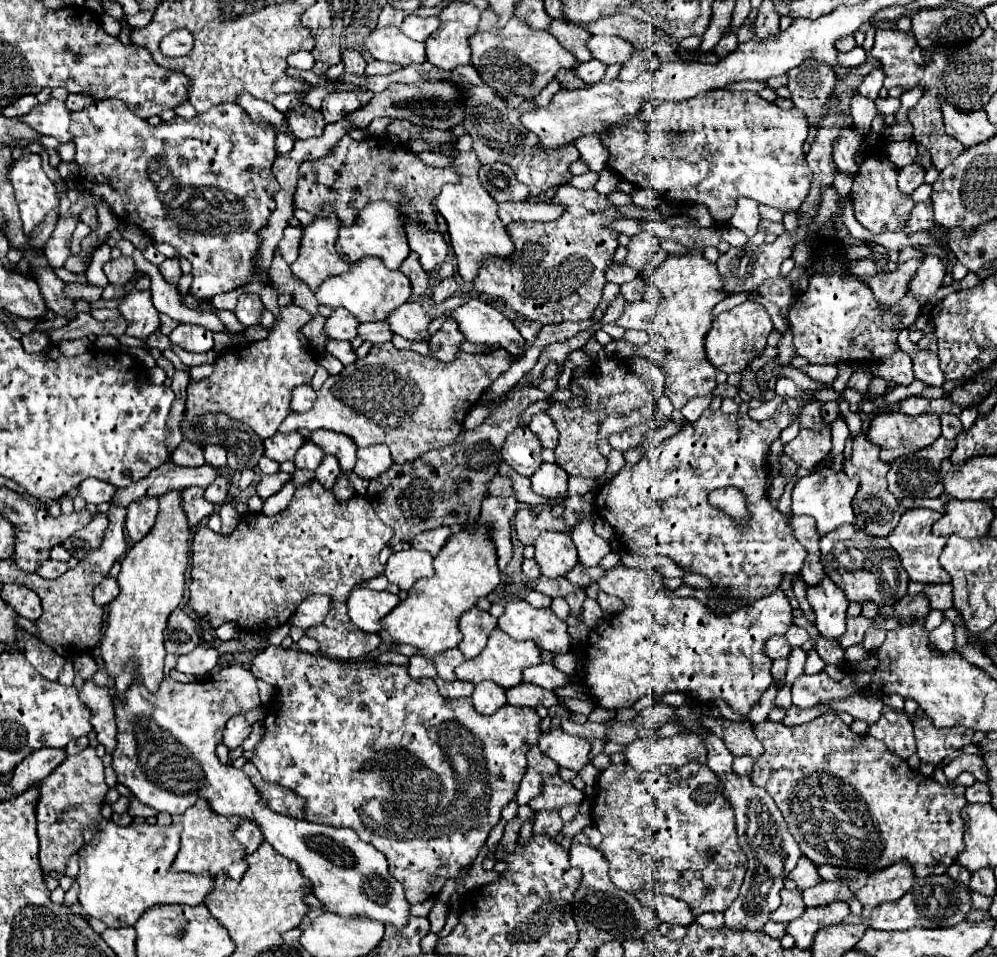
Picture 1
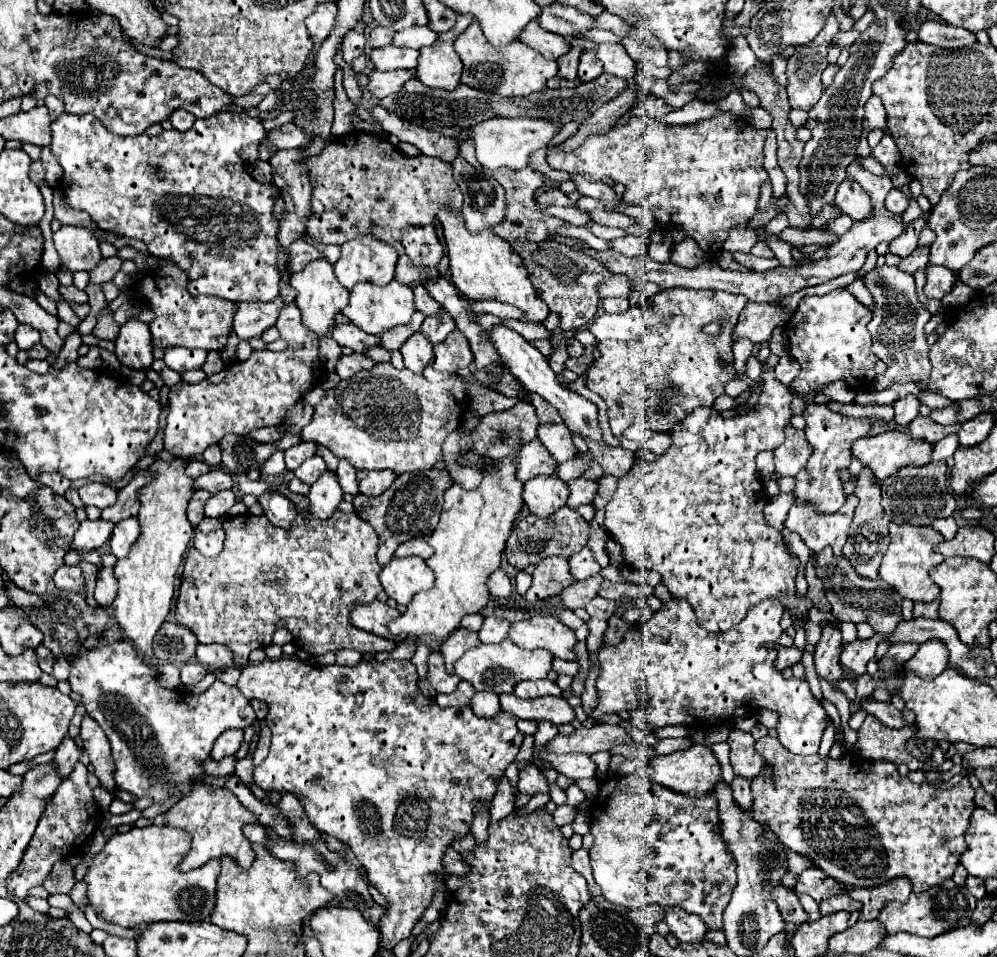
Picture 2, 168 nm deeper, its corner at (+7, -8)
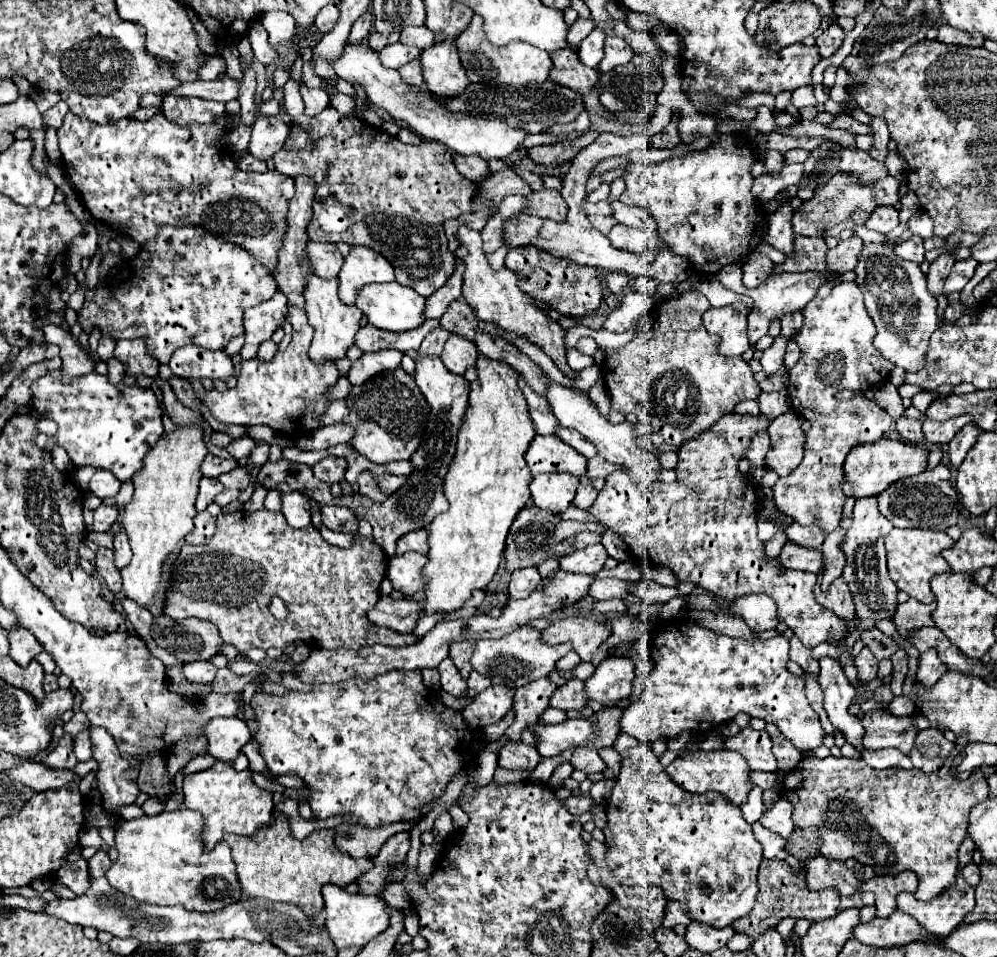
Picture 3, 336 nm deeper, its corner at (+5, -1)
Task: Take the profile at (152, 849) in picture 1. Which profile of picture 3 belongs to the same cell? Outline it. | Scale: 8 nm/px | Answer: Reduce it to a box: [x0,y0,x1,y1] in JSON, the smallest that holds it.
[105,809,241,911]

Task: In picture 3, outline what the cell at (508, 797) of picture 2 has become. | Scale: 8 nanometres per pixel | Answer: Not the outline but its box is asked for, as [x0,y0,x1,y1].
[505,677,555,741]

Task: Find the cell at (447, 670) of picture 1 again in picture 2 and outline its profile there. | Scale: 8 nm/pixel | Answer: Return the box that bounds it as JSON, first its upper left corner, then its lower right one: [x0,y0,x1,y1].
[427,650,459,692]

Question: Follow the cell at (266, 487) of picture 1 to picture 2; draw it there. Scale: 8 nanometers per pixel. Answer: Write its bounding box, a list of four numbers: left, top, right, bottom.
[257,490,295,528]

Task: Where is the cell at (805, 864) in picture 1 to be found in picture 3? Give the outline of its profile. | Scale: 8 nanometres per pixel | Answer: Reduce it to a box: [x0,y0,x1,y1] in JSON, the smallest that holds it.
[807,855,875,897]

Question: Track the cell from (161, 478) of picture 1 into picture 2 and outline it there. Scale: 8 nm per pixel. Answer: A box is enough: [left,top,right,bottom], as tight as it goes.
[193,468,233,494]

